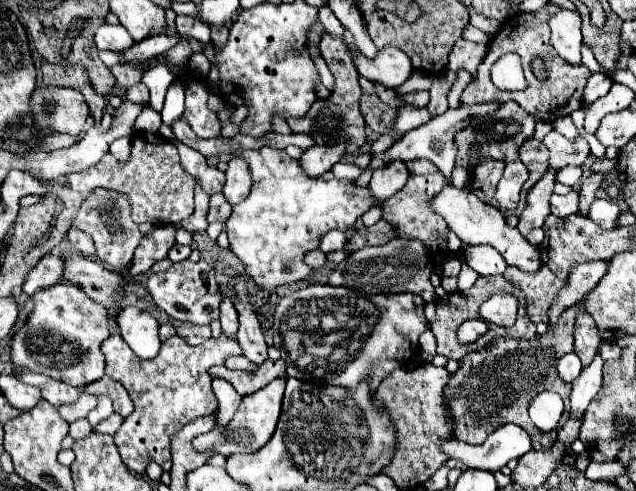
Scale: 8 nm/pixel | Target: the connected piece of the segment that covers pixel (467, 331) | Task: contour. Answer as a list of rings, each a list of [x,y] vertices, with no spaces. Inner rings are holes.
[[[481,319],[465,321],[457,331],[459,331],[457,335],[459,335],[461,343],[471,343],[471,341],[475,341],[479,335],[483,335],[487,331],[487,323],[481,321]]]

